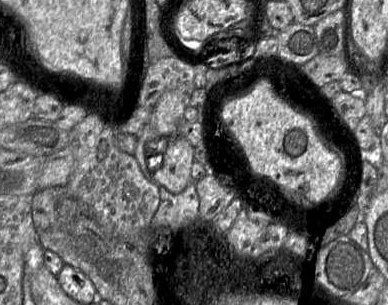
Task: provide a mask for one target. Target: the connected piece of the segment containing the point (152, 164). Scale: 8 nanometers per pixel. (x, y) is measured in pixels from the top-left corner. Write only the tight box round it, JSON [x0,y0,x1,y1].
[134,91,194,194]

